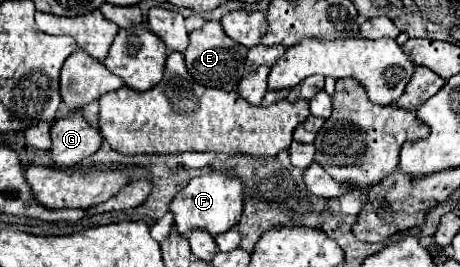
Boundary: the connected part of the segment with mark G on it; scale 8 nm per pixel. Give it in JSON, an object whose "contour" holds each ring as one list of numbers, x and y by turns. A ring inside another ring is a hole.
{"contour":[[81,111,71,113,65,119,57,119,51,125,51,157,57,167,71,169,85,157,99,151,103,137,93,129]]}

